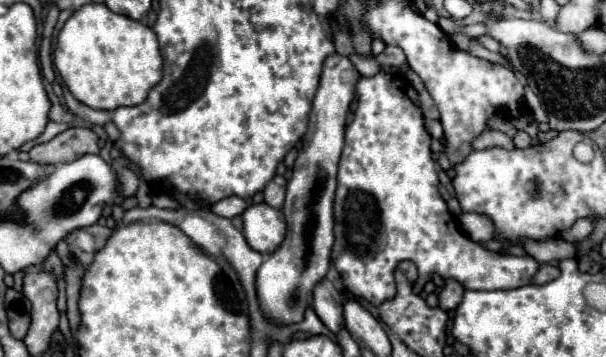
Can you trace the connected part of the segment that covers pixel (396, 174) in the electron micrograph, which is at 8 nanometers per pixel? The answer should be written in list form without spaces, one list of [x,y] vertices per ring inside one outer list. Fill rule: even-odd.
[[[379,72],[373,78],[361,78],[357,82],[357,96],[355,118],[345,130],[345,148],[339,160],[337,194],[333,204],[335,244],[331,250],[331,260],[341,274],[347,292],[367,300],[373,306],[391,300],[395,296],[393,272],[401,260],[411,260],[419,270],[415,284],[417,294],[433,274],[455,278],[467,290],[507,290],[529,284],[539,268],[537,260],[531,256],[513,256],[483,248],[461,232],[455,216],[449,212],[437,188],[439,178],[431,156],[431,136],[425,130],[417,92],[405,80]]]

